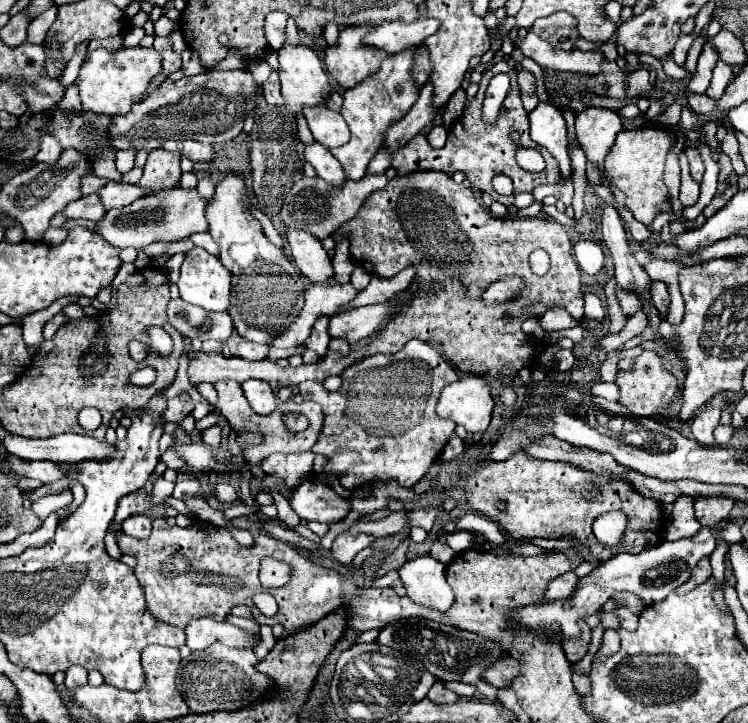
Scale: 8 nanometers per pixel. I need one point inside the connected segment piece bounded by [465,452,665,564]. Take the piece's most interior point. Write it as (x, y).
(549, 499)

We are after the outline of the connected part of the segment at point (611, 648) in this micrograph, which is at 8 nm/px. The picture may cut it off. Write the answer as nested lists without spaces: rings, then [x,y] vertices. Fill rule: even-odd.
[[[607,630],[605,636],[603,636],[603,646],[601,646],[601,650],[597,652],[597,656],[611,656],[613,652],[619,650],[619,642],[621,642],[619,634],[617,634],[615,630]]]

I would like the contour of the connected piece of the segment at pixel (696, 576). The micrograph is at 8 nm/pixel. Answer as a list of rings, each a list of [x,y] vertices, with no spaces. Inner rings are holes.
[[[709,558],[707,560],[699,560],[699,564],[692,570],[691,580],[687,582],[687,584],[682,584],[677,588],[677,592],[679,594],[685,594],[695,588],[695,586],[699,586],[699,584],[703,584],[707,578],[711,576],[711,564],[709,564]],[[703,568],[707,570],[707,572],[703,572]]]

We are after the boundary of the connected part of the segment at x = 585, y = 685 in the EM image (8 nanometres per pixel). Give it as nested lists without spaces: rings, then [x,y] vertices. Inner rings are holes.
[[[573,668],[573,672],[571,672],[571,678],[573,678],[574,687],[577,688],[577,692],[579,692],[581,697],[591,693],[591,684],[588,676],[585,676],[585,674],[579,674],[579,672],[575,672],[575,668]]]

